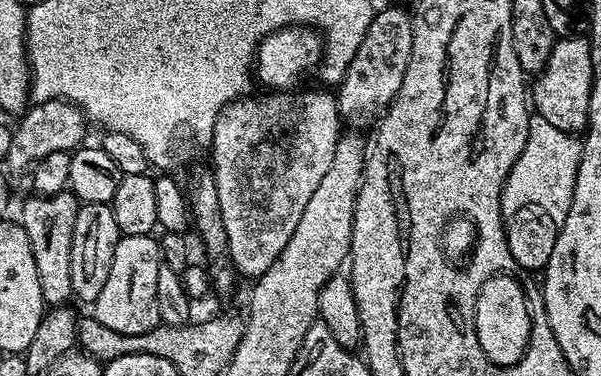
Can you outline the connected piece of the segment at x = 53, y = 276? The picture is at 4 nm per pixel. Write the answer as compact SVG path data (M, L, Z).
M63 191L51 197L30 195L22 205L20 224L32 243L32 255L36 259L36 271L40 275L42 300L47 306L65 305L74 297L72 291L72 231L76 227L76 215L80 202L73 193Z

